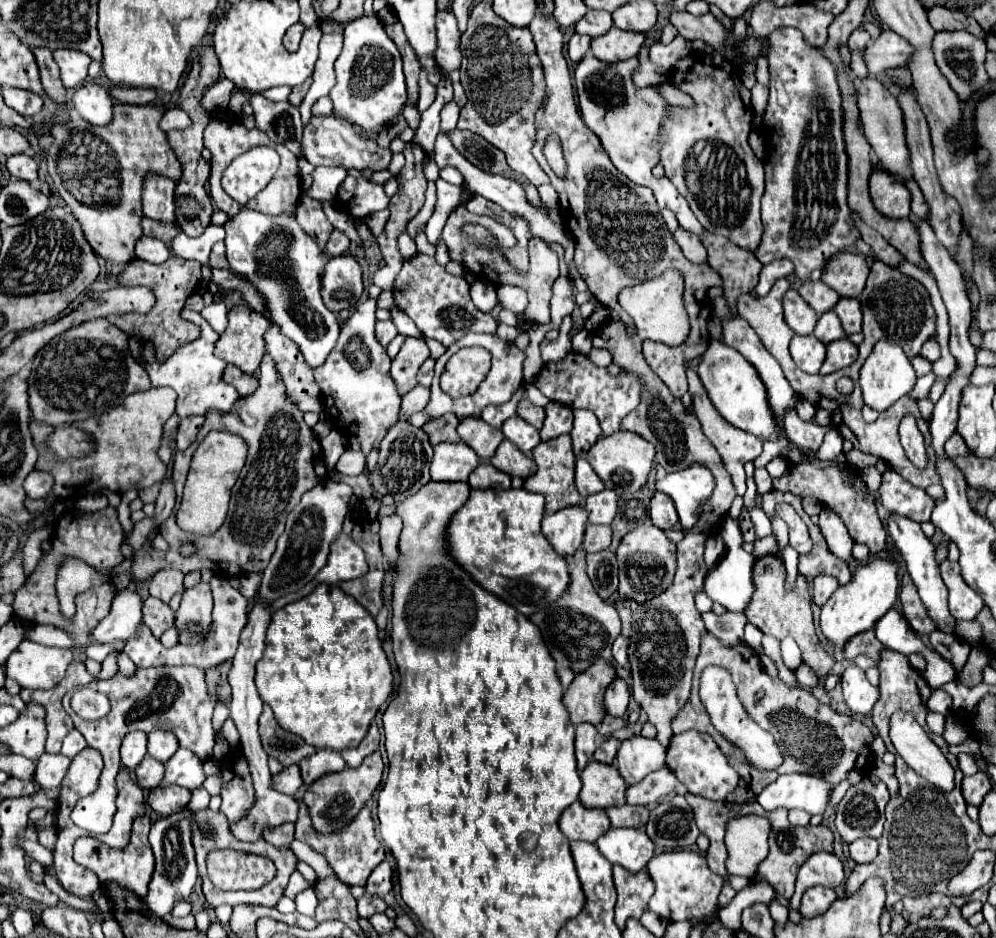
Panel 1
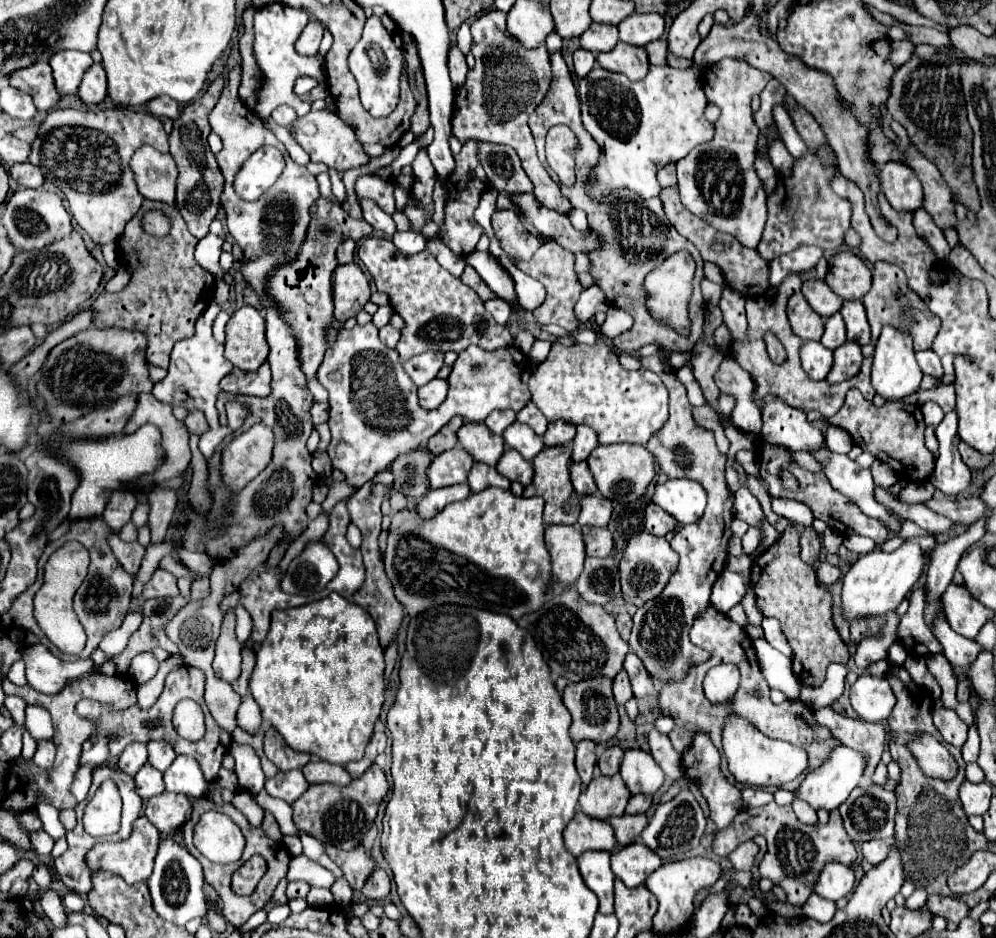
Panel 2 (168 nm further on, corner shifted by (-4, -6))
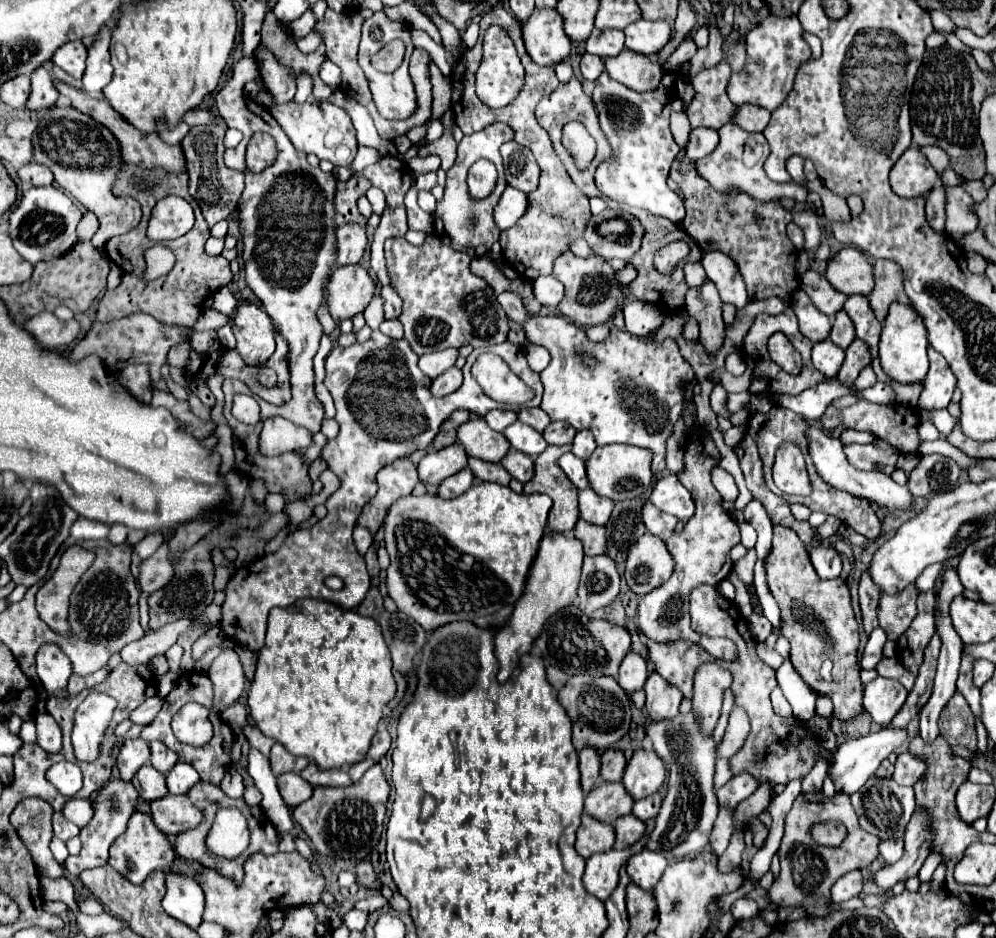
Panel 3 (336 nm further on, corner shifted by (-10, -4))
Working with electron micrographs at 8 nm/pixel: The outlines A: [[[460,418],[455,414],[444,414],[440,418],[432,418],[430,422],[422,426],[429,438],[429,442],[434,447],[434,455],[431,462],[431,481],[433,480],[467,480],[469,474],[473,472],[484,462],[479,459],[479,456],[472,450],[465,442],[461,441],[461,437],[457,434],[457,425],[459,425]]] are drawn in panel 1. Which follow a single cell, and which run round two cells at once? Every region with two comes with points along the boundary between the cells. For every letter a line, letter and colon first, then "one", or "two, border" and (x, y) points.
A: two, border (460, 441), (442, 442), (434, 447)

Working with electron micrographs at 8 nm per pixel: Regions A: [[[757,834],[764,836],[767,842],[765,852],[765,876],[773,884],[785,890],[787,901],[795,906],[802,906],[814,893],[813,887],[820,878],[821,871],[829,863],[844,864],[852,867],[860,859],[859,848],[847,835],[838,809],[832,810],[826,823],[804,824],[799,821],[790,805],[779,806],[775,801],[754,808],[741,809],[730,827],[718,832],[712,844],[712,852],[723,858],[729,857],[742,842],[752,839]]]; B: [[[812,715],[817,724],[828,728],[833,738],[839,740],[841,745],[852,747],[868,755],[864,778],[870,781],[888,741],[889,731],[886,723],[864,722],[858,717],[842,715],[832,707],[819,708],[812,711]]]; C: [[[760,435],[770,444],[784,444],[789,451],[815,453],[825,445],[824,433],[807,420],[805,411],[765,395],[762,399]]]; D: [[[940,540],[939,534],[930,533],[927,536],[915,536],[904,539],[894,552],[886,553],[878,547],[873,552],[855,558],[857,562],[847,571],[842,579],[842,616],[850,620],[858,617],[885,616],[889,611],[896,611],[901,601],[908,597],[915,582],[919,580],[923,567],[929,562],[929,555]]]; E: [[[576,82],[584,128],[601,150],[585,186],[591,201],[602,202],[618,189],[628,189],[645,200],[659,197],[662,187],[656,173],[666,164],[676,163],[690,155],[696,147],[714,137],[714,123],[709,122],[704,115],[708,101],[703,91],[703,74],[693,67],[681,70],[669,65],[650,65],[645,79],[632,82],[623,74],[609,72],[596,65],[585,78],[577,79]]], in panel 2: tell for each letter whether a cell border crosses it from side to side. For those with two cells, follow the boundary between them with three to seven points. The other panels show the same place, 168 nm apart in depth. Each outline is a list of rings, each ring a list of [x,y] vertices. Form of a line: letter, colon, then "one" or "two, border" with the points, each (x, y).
A: one
B: one
C: one
D: one
E: one

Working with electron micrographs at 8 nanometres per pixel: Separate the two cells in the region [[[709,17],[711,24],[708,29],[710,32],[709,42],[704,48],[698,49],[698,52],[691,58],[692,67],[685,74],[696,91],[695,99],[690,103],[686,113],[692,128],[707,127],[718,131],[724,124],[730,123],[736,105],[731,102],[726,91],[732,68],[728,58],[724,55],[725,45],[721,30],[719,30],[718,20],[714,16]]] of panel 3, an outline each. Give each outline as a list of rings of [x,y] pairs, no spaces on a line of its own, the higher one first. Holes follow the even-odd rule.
[[[714,16],[710,17],[710,38],[704,48],[698,49],[698,52],[691,58],[692,65],[690,71],[685,74],[690,78],[698,74],[699,69],[709,69],[717,65],[724,58],[725,45],[719,30],[718,20]]]
[[[724,56],[717,65],[699,69],[697,75],[689,78],[696,91],[695,99],[686,112],[692,128],[707,127],[718,131],[730,123],[736,109],[726,91],[731,74],[730,62]]]

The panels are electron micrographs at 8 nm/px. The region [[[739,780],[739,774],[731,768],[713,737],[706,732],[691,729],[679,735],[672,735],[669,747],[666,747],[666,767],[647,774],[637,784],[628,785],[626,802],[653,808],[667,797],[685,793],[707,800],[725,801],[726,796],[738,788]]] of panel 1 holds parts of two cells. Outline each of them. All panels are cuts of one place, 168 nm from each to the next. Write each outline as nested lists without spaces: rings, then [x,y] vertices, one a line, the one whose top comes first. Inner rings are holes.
[[[695,729],[672,735],[669,747],[666,747],[666,767],[684,784],[686,793],[707,800],[725,801],[726,796],[738,788],[740,780],[739,774],[731,768],[727,757],[723,755],[713,737]]]
[[[668,767],[647,774],[637,784],[628,785],[626,802],[630,805],[642,805],[648,808],[658,805],[672,795],[685,795],[683,783],[676,778]]]

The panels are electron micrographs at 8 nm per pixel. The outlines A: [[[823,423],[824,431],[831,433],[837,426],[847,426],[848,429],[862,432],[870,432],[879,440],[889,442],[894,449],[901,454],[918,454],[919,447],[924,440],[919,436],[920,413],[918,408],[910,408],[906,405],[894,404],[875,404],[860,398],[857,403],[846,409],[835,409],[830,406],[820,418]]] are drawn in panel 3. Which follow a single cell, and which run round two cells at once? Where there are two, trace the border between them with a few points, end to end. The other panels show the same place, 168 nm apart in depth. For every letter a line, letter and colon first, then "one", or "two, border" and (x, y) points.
A: one

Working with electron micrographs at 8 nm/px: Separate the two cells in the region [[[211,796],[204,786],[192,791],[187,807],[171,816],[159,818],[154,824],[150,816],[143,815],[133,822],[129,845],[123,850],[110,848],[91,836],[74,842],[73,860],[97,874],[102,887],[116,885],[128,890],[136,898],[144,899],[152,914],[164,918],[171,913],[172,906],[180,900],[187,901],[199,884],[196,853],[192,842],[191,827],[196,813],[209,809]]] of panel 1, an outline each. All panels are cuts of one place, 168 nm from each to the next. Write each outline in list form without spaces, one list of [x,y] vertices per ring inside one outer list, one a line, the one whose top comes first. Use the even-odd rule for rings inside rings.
[[[202,785],[192,791],[192,798],[187,803],[187,807],[171,814],[171,816],[159,818],[150,826],[148,839],[155,857],[155,873],[151,877],[151,883],[144,901],[151,913],[161,919],[171,913],[172,906],[177,902],[180,900],[187,901],[192,891],[197,888],[194,887],[195,882],[197,886],[199,884],[191,827],[195,823],[195,814],[209,809],[209,800],[211,800],[211,796]]]
[[[143,815],[135,819],[129,845],[123,850],[110,848],[107,844],[99,842],[97,838],[92,838],[91,836],[77,839],[74,842],[73,860],[97,874],[99,884],[102,887],[116,885],[120,889],[125,889],[129,893],[135,894],[136,898],[144,899],[148,893],[151,877],[155,873],[155,857],[148,839],[150,826],[152,825],[152,821],[149,818],[150,816]]]

